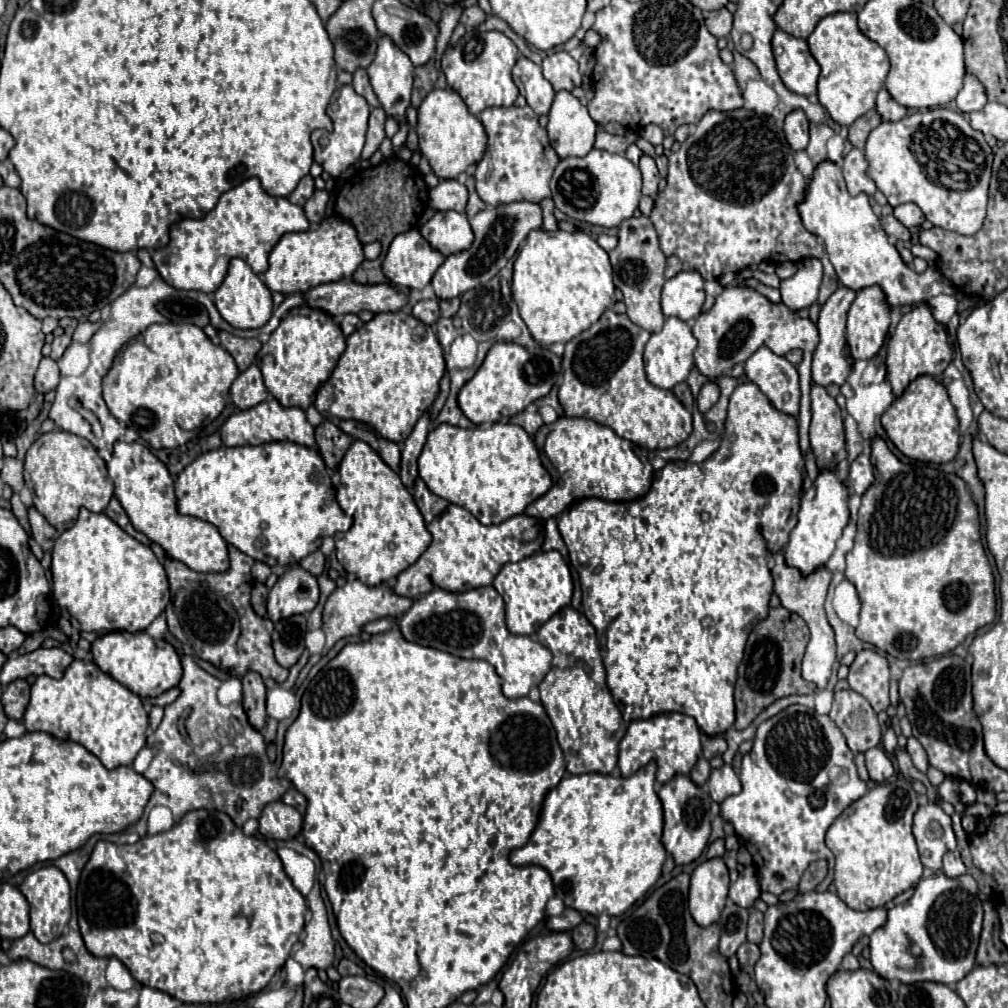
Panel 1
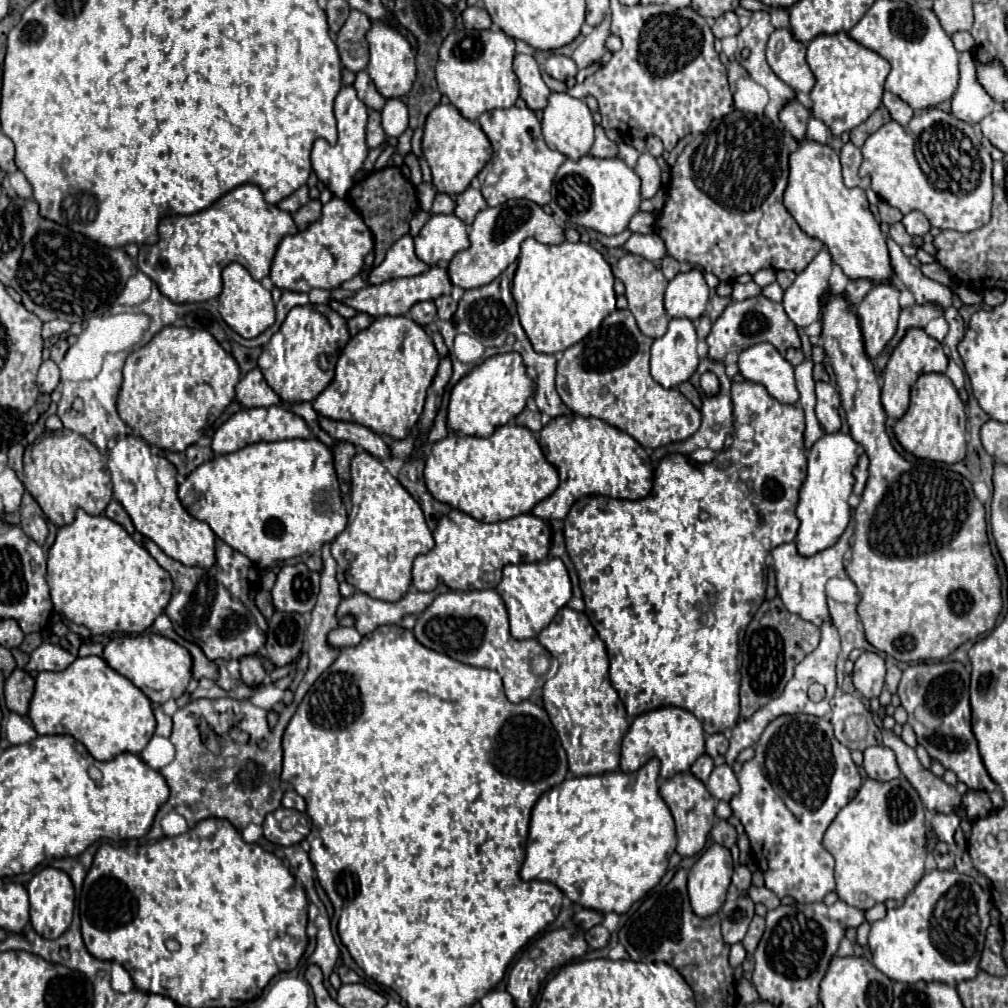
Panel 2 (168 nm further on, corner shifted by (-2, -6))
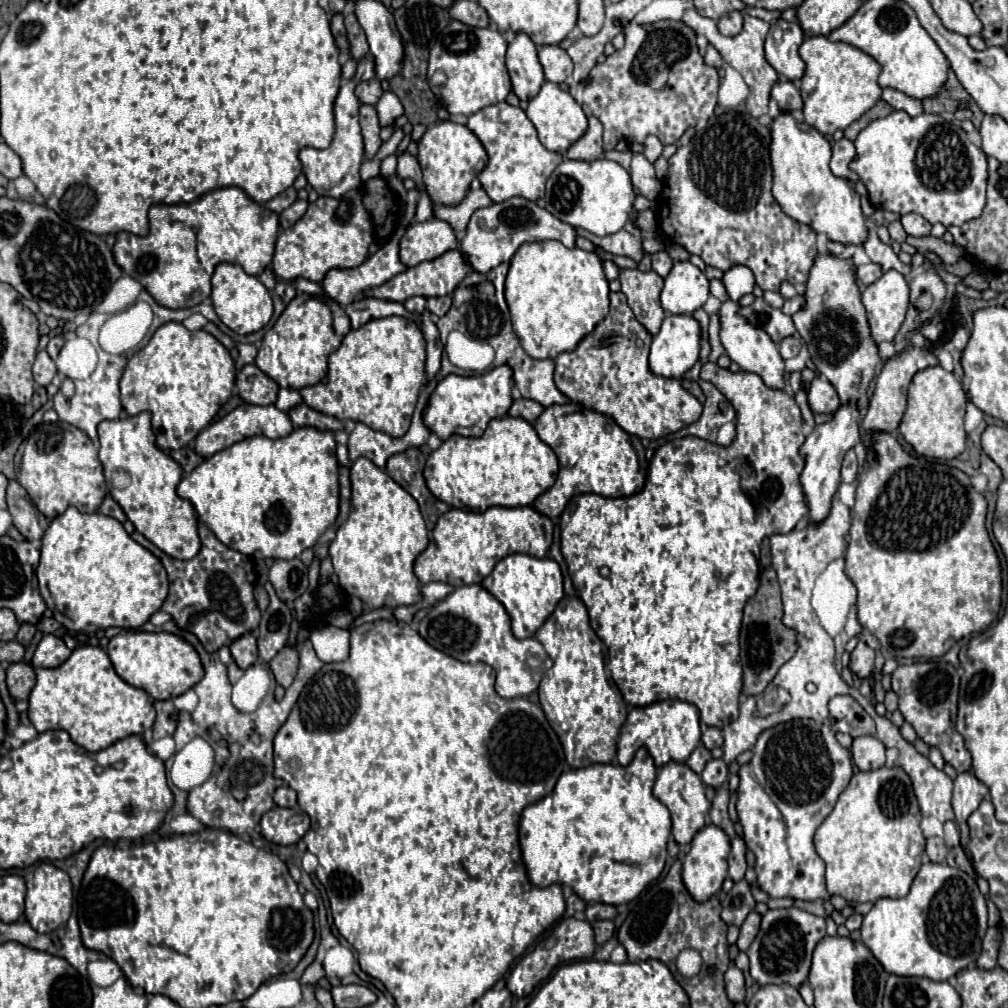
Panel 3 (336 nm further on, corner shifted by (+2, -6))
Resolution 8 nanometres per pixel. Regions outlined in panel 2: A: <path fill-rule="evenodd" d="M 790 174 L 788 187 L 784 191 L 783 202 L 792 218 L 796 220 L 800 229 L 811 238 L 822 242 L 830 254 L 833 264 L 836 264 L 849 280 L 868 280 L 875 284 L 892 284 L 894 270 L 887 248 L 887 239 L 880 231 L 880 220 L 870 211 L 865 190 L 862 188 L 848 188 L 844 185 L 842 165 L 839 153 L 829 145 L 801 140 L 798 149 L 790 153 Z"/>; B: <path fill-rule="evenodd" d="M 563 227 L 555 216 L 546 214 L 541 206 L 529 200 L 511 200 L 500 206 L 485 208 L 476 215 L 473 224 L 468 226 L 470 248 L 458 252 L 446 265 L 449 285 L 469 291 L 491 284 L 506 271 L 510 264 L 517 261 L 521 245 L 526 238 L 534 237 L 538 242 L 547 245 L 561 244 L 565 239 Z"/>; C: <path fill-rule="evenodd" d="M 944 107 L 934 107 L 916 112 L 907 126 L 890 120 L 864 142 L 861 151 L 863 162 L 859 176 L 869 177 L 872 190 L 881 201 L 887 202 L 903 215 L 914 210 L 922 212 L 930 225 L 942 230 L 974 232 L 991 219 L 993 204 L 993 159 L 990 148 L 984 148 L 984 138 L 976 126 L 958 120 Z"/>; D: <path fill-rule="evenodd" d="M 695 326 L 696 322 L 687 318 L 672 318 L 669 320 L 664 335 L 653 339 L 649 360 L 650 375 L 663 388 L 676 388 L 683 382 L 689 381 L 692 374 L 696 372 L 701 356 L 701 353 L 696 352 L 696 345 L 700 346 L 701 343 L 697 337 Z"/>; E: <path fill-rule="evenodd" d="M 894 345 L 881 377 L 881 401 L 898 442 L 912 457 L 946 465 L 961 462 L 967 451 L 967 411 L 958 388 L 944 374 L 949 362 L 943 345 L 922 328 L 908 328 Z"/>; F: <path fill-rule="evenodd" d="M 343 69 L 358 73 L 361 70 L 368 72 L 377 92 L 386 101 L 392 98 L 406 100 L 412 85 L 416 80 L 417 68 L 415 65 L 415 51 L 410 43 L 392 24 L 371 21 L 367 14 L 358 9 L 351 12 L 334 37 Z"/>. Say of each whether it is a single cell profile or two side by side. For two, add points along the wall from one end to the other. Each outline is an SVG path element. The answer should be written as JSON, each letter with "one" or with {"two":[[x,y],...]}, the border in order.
{"A":"one","B":"one","C":"one","D":"one","E":{"two":[[943,373],[922,373],[910,388],[905,412],[892,422]]},"F":{"two":[[372,21],[366,34],[369,56],[365,69]]}}

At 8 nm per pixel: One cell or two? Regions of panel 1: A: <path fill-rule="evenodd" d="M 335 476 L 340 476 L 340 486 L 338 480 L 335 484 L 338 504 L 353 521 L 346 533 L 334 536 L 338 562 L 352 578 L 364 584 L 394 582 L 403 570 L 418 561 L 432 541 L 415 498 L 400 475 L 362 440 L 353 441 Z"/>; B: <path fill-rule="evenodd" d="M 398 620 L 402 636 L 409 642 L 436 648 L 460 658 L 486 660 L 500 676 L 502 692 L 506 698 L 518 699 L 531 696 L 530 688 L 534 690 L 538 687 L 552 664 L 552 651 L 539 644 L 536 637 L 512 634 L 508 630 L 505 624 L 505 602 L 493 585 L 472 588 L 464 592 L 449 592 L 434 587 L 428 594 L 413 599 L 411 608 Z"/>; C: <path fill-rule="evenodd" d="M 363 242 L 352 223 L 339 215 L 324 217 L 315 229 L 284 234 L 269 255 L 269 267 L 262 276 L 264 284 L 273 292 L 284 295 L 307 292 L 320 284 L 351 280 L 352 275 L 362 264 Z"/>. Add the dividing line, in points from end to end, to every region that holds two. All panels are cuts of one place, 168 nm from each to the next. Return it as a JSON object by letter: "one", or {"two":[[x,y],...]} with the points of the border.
{"A":"one","B":"one","C":"one"}

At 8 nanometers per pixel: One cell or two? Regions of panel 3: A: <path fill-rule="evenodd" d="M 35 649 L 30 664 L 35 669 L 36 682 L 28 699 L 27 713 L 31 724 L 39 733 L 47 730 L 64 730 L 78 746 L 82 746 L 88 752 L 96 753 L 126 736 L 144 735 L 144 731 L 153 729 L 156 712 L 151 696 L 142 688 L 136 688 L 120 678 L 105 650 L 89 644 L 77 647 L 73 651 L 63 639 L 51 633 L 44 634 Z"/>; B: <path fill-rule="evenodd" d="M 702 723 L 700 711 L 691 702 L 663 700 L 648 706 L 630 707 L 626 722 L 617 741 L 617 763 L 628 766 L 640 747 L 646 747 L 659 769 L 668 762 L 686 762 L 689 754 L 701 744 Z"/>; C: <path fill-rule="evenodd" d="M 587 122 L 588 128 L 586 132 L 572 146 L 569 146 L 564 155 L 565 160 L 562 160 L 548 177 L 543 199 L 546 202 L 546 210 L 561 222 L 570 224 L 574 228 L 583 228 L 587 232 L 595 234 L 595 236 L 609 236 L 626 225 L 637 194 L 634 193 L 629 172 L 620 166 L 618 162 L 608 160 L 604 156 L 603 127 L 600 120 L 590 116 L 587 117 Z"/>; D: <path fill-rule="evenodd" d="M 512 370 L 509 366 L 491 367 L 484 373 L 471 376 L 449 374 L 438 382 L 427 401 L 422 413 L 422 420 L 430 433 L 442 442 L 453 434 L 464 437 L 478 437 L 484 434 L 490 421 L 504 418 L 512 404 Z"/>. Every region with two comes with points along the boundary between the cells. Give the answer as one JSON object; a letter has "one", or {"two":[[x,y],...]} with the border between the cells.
{"A":{"two":[[73,651],[60,665],[34,668]]},"B":"one","C":{"two":[[603,156],[592,160],[565,158]]},"D":"one"}

